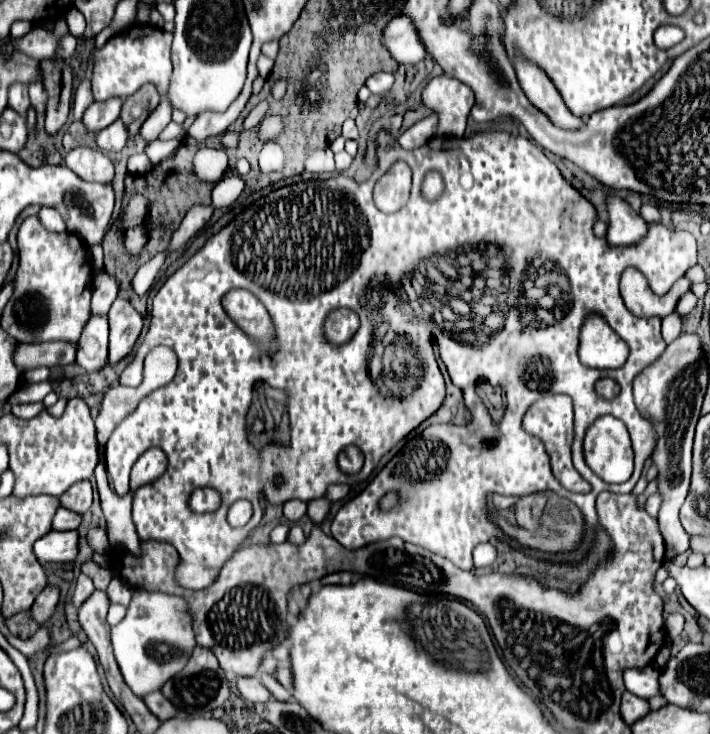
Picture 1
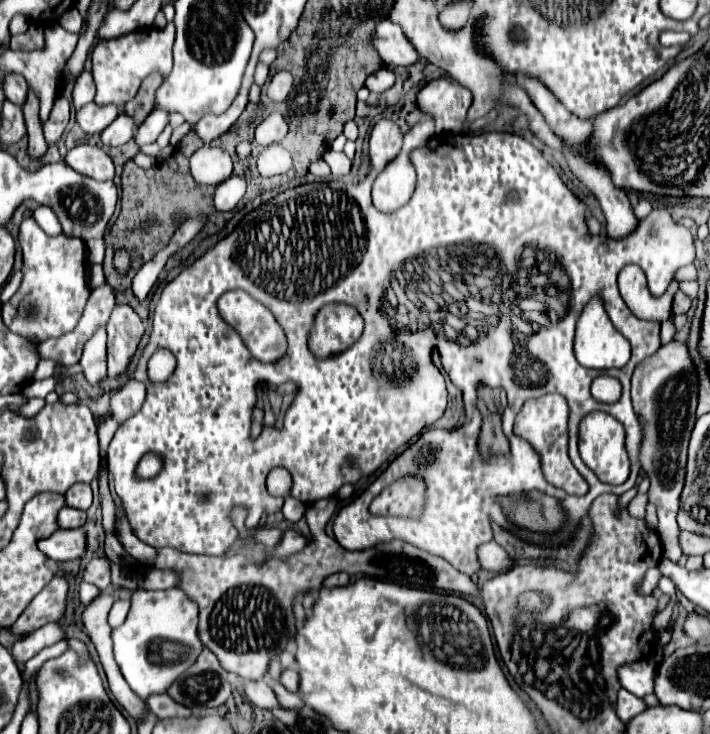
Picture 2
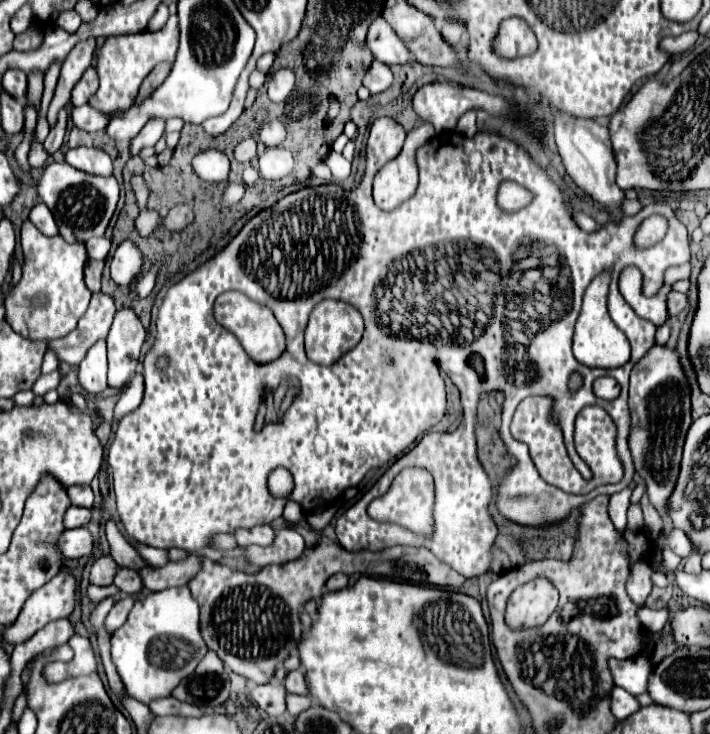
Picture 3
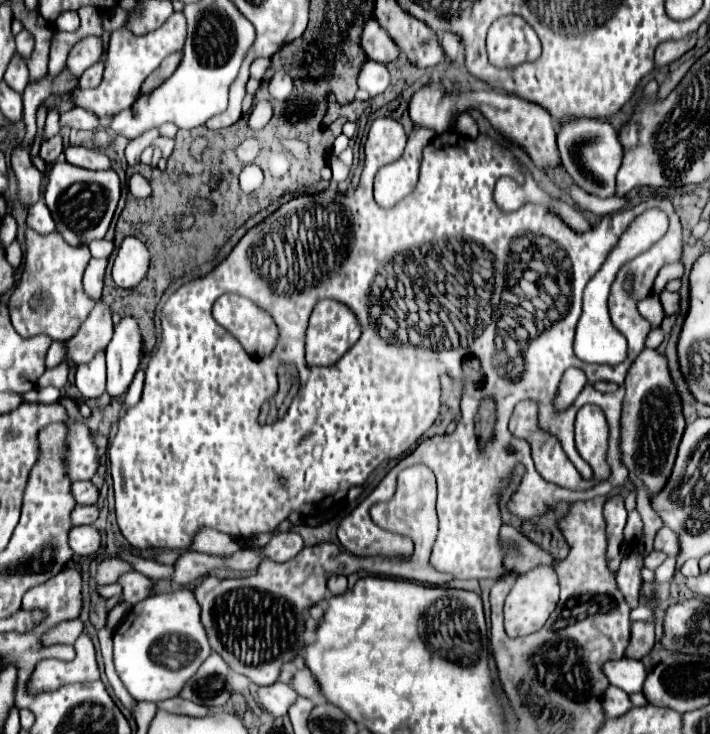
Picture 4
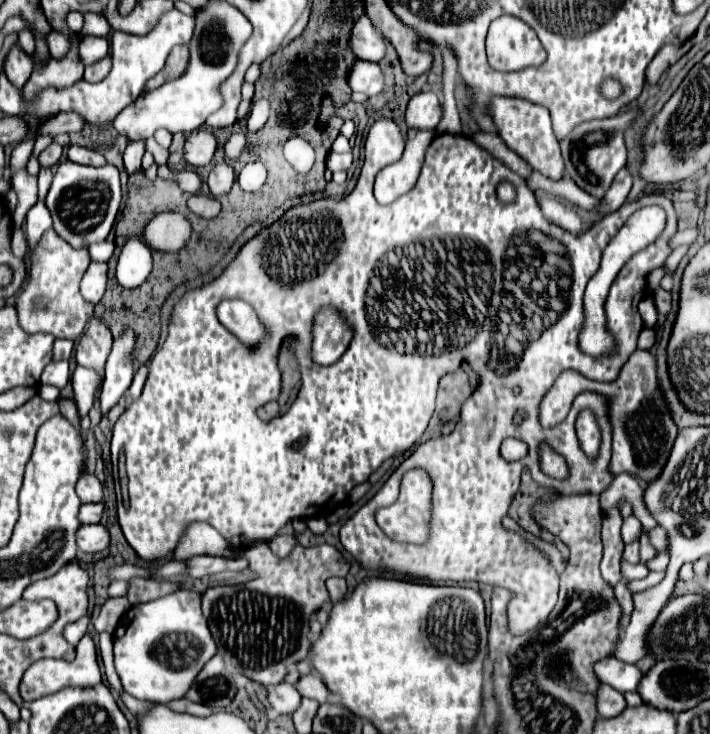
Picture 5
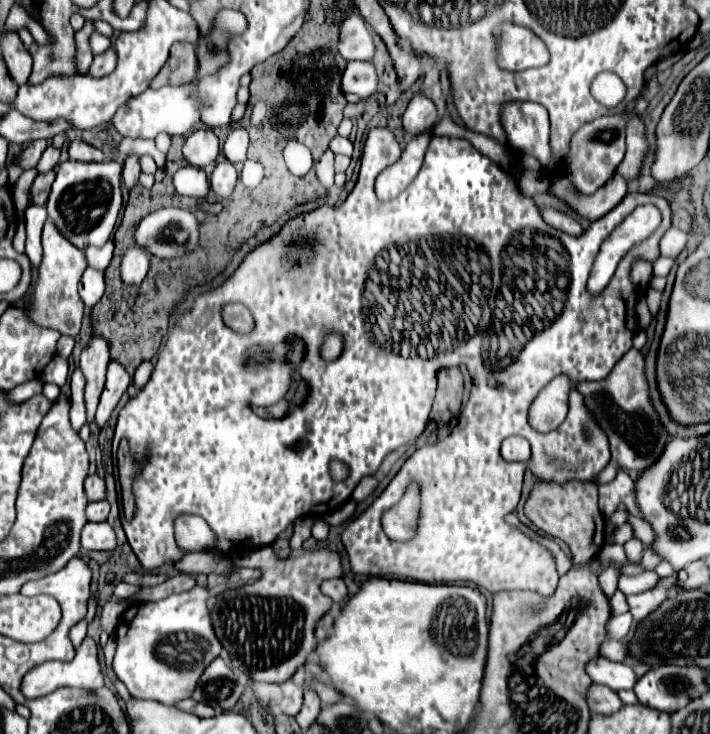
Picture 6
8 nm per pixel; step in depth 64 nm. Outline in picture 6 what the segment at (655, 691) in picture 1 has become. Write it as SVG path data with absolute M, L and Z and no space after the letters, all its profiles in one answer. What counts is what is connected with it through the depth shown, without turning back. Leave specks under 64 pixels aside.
M602 656L592 658L586 664L586 672L594 684L604 684L612 690L630 690L636 684L636 674L624 662L612 662Z

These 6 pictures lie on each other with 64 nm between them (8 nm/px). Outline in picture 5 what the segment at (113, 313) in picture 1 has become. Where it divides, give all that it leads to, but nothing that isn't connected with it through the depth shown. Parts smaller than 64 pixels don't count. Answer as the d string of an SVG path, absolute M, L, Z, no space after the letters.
M126 330L120 338L114 340L112 352L106 362L106 378L100 394L100 412L108 414L112 406L118 404L122 394L130 388L134 368L132 368L132 350L134 350L134 332Z

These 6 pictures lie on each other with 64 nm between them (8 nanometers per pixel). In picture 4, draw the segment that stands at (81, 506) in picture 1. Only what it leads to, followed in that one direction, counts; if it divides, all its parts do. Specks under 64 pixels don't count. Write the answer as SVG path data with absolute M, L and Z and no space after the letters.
M90 480L74 482L72 492L74 492L74 498L78 504L96 504L98 502L98 488Z

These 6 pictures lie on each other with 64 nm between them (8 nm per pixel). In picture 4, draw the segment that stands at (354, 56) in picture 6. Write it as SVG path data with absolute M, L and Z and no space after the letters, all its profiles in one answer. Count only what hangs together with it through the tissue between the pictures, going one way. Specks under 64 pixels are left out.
M368 18L366 24L364 24L364 28L362 28L360 48L364 50L366 58L382 62L382 64L396 60L396 56L400 54L400 50L390 40L390 36L386 34L386 30L382 30L380 24L374 18Z

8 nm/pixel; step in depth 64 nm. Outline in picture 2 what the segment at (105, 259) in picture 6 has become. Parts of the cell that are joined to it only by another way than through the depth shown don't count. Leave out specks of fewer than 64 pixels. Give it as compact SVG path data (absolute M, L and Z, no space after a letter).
M88 240L86 242L86 248L88 248L88 262L92 264L102 264L104 260L104 250L106 250L106 244L104 240Z

